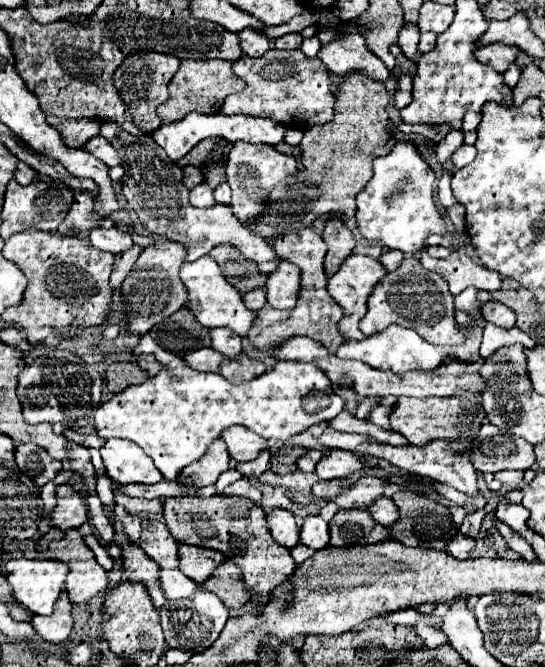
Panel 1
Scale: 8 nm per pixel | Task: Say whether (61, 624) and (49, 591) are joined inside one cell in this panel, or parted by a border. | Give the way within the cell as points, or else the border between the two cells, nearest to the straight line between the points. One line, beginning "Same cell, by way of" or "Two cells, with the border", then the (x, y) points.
Two cells, with the border (33, 615), (49, 616), (50, 614), (52, 614), (52, 612), (54, 612), (55, 610), (56, 602), (59, 601), (60, 594), (64, 590)

